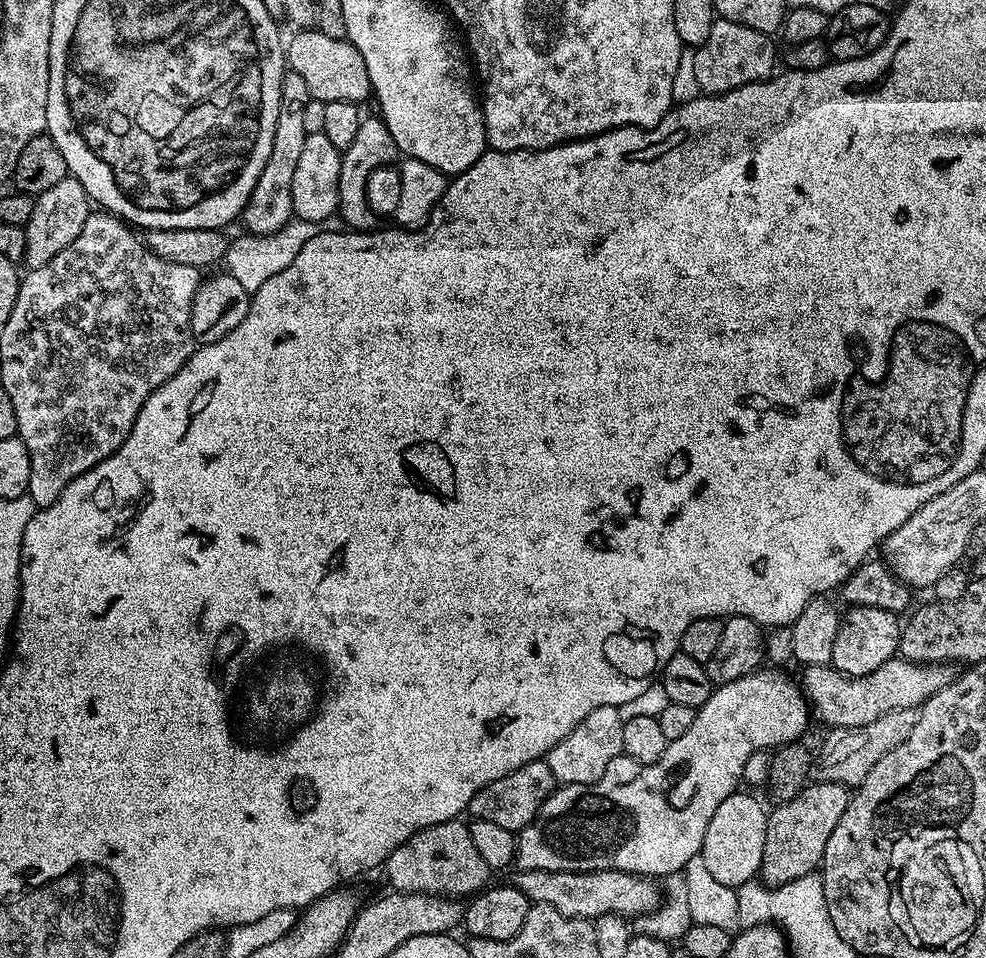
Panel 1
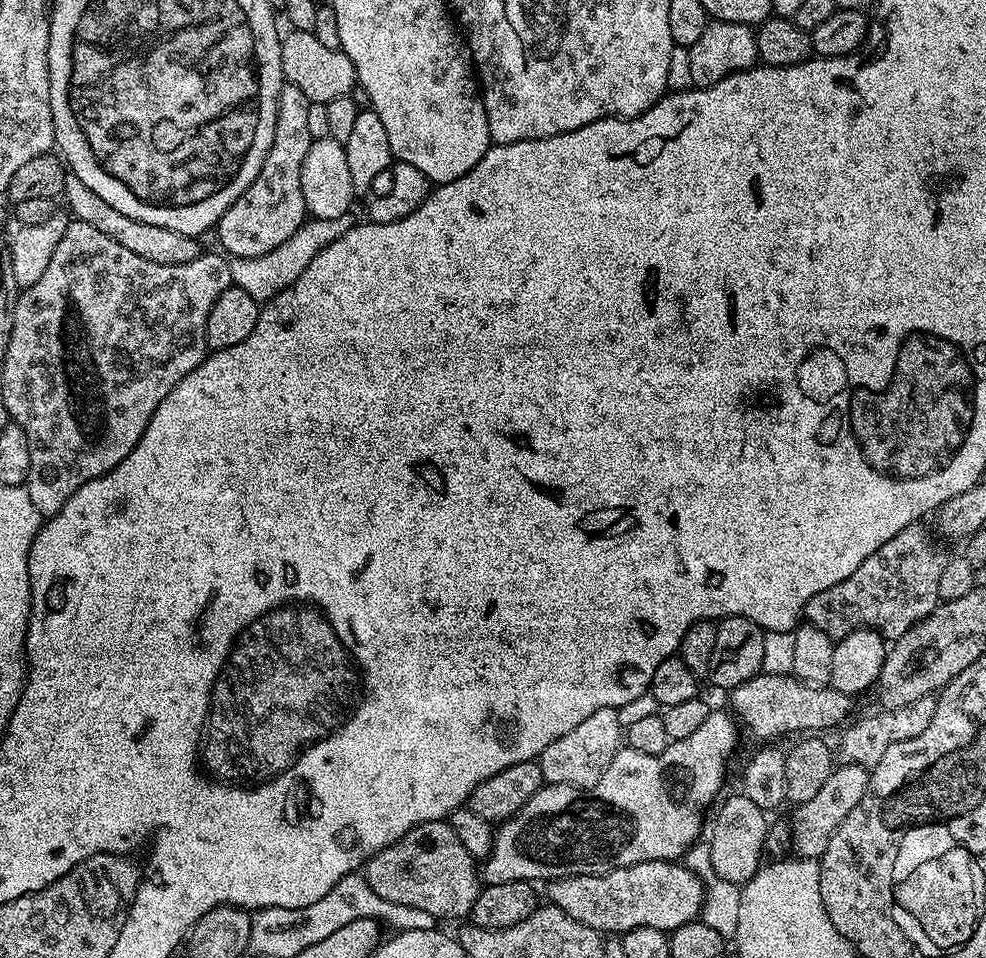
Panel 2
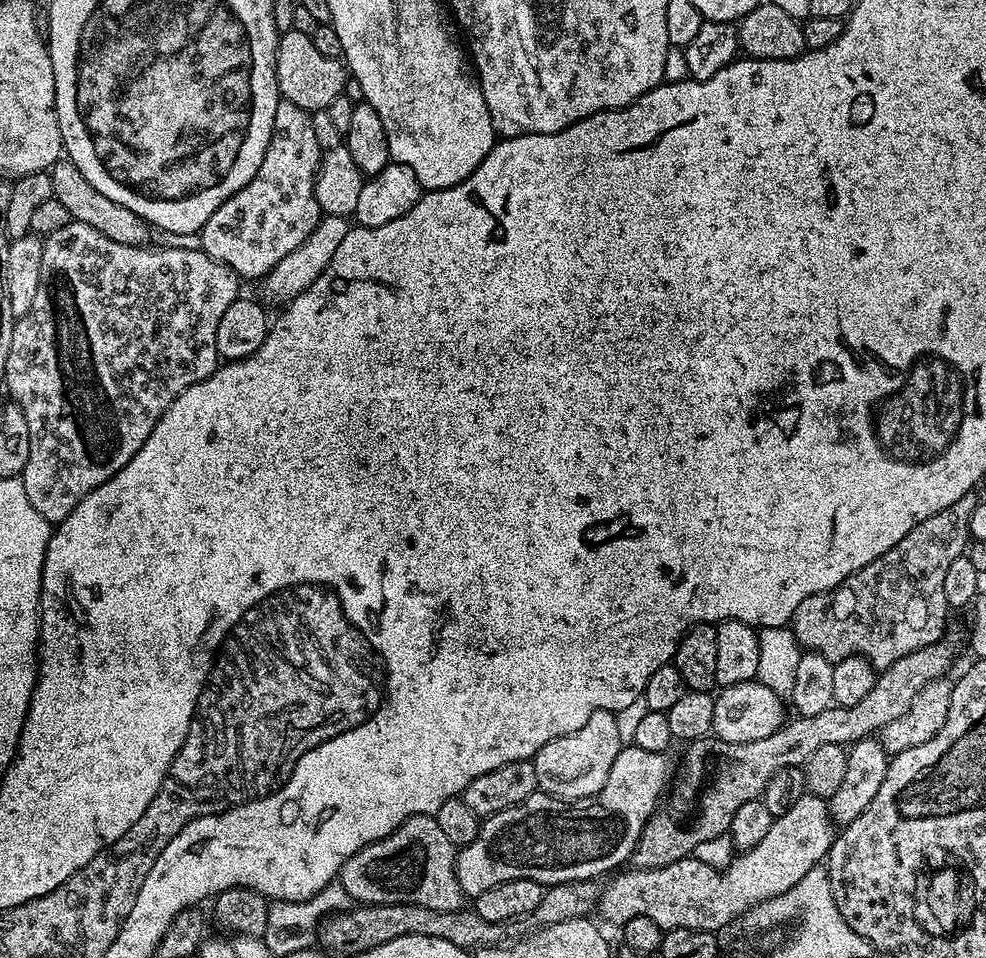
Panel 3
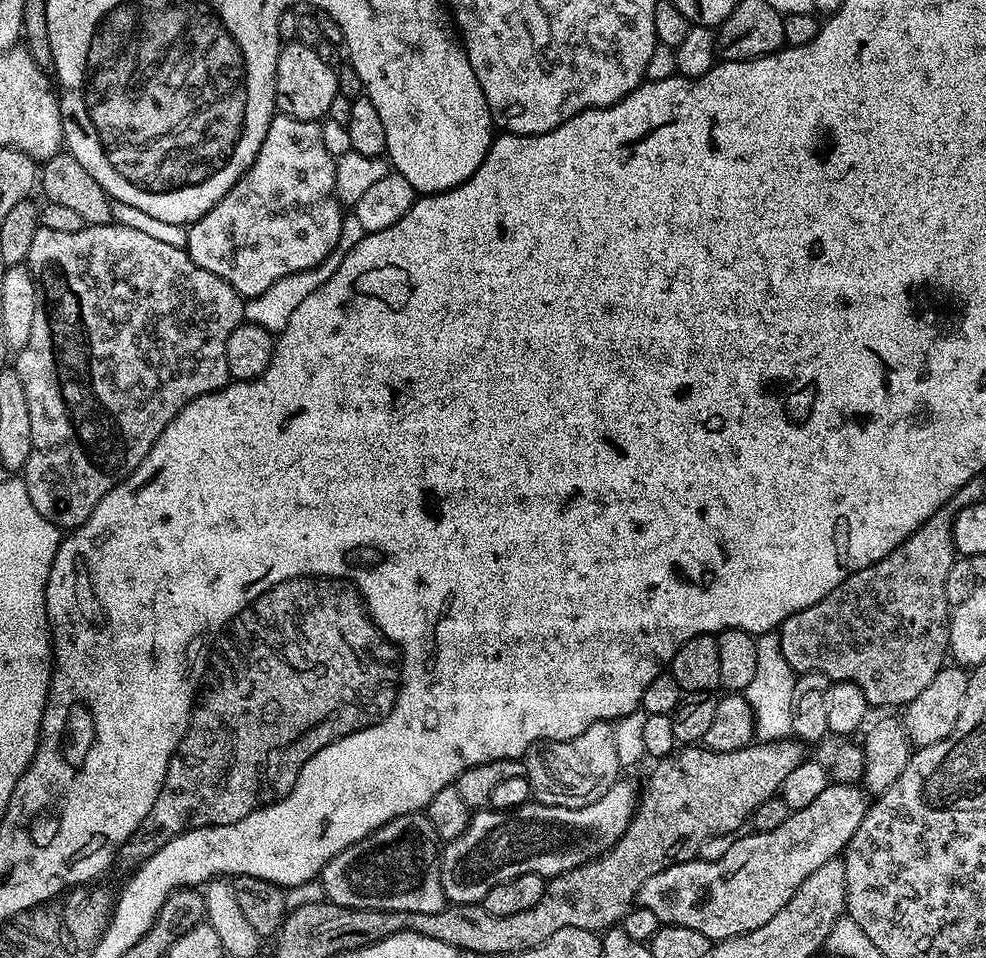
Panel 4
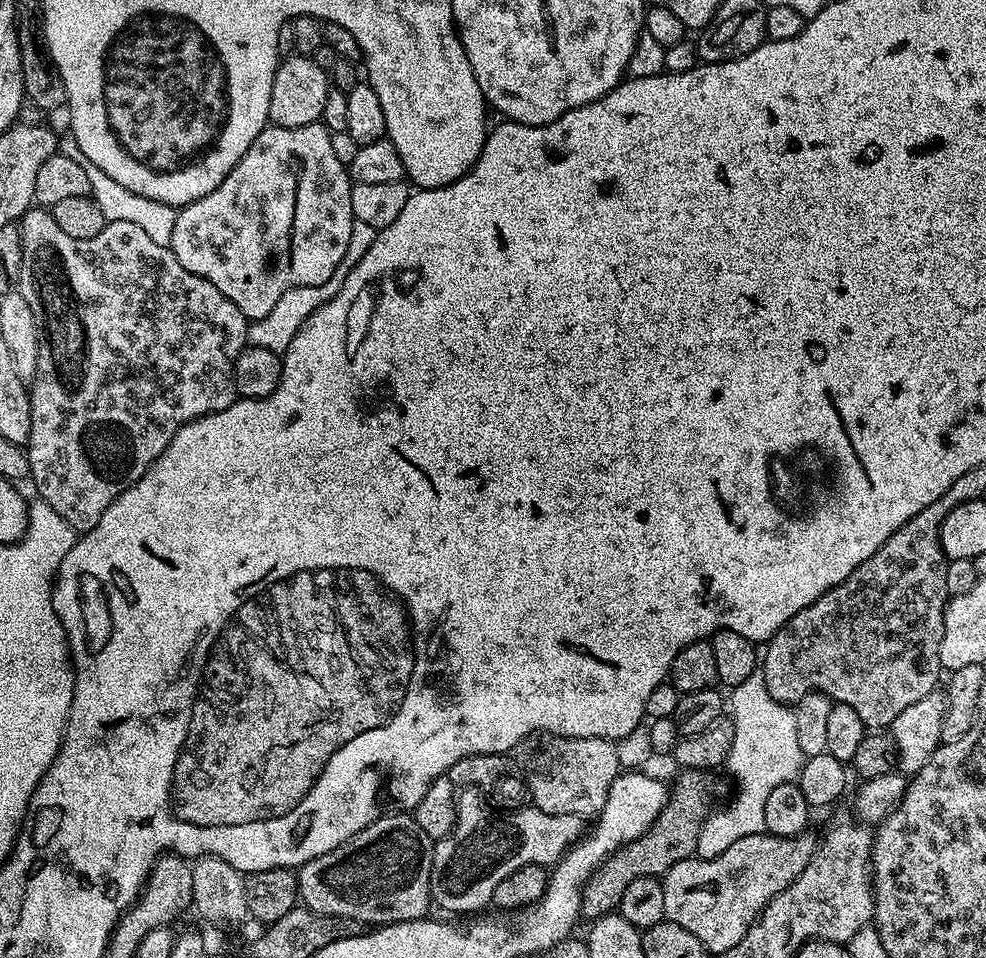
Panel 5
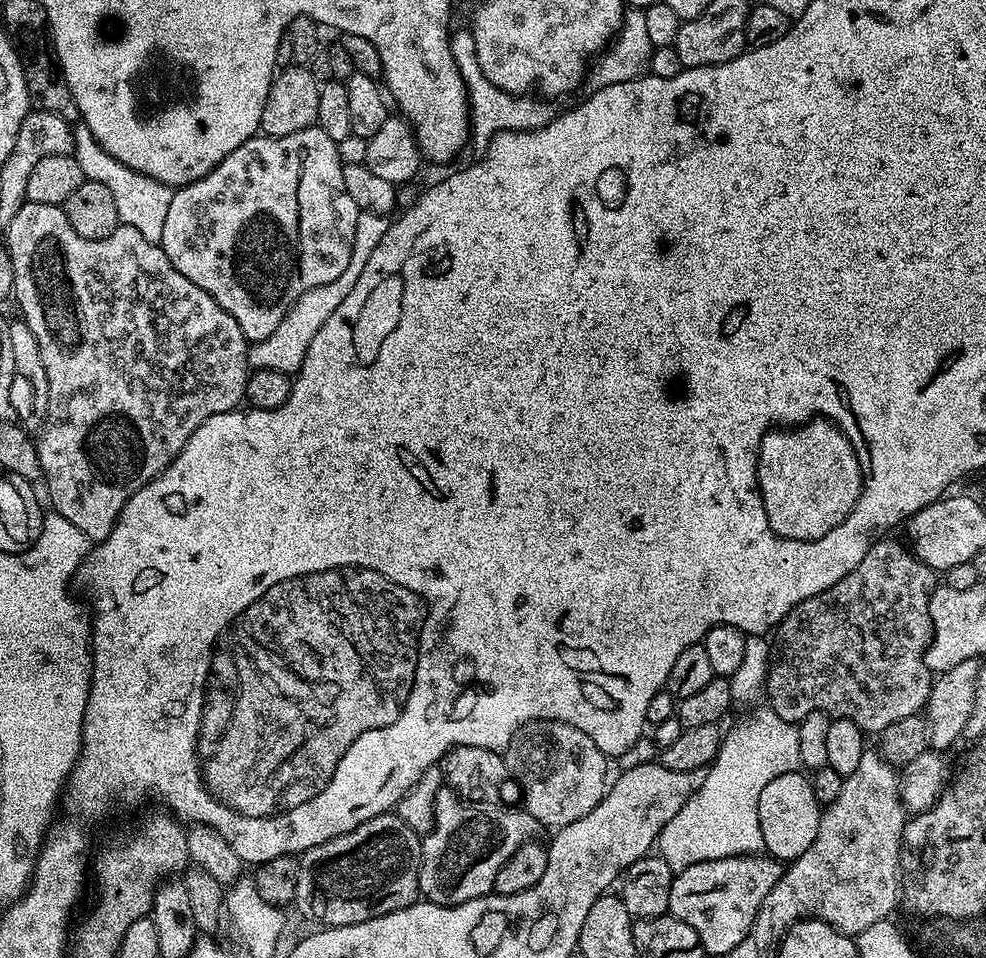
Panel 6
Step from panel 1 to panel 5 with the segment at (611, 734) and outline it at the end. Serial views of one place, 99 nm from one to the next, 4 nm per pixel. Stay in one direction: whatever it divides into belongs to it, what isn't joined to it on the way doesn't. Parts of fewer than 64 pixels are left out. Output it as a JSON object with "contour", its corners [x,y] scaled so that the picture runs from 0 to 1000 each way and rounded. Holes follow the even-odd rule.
{"contour":[[[546,763],[528,772],[521,782],[521,793],[525,806],[531,809],[531,818],[540,830],[539,838],[554,850],[578,850],[589,854],[603,853],[615,841],[615,833],[619,829],[619,820],[623,820],[631,803],[628,797],[626,778],[611,770],[578,770],[567,768],[561,764]]]}

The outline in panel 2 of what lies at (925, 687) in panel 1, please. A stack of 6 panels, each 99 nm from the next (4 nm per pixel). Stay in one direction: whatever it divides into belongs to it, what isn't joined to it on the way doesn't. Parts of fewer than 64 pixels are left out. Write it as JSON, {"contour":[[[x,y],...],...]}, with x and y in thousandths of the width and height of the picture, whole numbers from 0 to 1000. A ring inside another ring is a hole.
{"contour":[[[772,700],[770,706],[753,712],[753,716],[741,719],[740,727],[741,746],[754,759],[756,756],[769,771],[775,772],[771,775],[783,775],[786,773],[783,772],[786,768],[799,768],[802,764],[832,766],[835,765],[835,760],[851,761],[861,751],[859,747],[863,745],[866,735],[865,728],[854,724],[854,720],[846,720],[842,716],[815,714],[802,704],[794,706],[777,700]]]}

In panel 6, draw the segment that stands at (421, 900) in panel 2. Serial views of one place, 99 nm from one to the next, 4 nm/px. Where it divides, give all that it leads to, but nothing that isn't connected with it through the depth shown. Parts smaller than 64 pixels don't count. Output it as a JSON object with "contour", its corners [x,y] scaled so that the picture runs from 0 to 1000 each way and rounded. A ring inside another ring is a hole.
{"contour":[[[388,848],[386,852],[367,858],[367,862],[343,875],[335,875],[318,883],[303,895],[302,929],[298,948],[301,948],[310,959],[322,960],[322,966],[334,969],[355,967],[371,962],[375,958],[390,956],[400,950],[408,950],[423,943],[426,935],[427,896],[428,874],[416,866],[416,862],[408,858],[408,854],[404,854],[398,848]]]}

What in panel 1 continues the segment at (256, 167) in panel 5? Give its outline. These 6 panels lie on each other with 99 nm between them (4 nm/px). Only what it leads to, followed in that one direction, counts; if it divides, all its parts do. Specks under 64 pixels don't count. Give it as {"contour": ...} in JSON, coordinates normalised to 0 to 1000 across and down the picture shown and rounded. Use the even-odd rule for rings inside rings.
{"contour":[[[289,74],[284,87],[284,110],[282,111],[282,127],[278,132],[278,148],[274,152],[274,165],[270,165],[270,173],[266,173],[266,182],[262,182],[262,190],[254,203],[245,222],[246,241],[266,246],[278,244],[297,229],[296,204],[294,194],[298,190],[298,177],[302,173],[302,164],[306,161],[306,151],[310,149],[312,137],[308,130],[310,106],[316,104],[314,94],[310,94],[310,85],[306,77]]]}

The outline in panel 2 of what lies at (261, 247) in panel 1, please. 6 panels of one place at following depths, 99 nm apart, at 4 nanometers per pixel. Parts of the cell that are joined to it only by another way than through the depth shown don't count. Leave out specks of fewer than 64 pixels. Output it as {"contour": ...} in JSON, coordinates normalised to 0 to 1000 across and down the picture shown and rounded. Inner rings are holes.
{"contour":[[[355,220],[341,229],[315,229],[284,257],[274,261],[273,265],[268,265],[263,269],[241,270],[236,268],[232,272],[236,297],[249,304],[249,307],[253,307],[263,317],[276,313],[286,302],[293,301],[305,288],[313,273],[335,253],[341,252],[363,235],[365,228],[361,224],[360,220]]]}

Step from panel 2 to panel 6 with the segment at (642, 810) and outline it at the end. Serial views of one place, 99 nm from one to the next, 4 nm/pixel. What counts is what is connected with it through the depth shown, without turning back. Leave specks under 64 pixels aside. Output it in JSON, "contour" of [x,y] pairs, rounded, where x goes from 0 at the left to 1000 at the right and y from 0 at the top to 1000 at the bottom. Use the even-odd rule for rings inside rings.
{"contour":[[[448,822],[442,834],[442,857],[433,873],[428,877],[428,896],[426,897],[426,935],[436,944],[468,944],[477,942],[486,935],[499,931],[501,916],[505,908],[513,904],[517,891],[525,887],[546,867],[543,854],[534,846],[523,843],[506,843],[503,837],[487,838],[468,833],[463,828]]]}

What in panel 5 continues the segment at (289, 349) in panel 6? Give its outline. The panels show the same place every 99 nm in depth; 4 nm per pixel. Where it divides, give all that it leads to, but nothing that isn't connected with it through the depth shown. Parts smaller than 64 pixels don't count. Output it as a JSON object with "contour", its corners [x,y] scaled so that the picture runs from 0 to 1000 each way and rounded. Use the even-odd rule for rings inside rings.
{"contour":[[[358,230],[355,240],[355,257],[351,261],[340,288],[323,299],[302,299],[298,303],[290,303],[290,307],[286,307],[286,311],[282,311],[278,324],[274,324],[274,328],[270,328],[270,332],[262,332],[253,337],[252,359],[258,363],[288,368],[294,361],[294,357],[298,357],[298,349],[302,349],[306,336],[310,336],[310,332],[314,332],[314,328],[318,328],[318,324],[327,320],[336,309],[343,307],[351,286],[355,286],[355,282],[365,272],[367,265],[371,265],[371,261],[375,261],[382,241],[379,236],[371,236],[371,232]]]}

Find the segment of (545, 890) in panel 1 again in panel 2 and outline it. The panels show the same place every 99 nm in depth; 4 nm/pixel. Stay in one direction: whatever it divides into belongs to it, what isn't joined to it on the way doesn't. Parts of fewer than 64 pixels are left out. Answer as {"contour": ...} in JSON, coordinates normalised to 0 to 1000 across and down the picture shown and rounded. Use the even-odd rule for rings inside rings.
{"contour":[[[660,898],[620,906],[619,909],[611,910],[606,914],[571,914],[565,919],[555,920],[554,927],[556,927],[555,943],[559,947],[570,950],[578,958],[582,958],[582,962],[590,962],[610,975],[632,975],[647,967],[663,967],[663,971],[681,975],[688,967],[711,955],[716,934],[715,922],[693,901],[681,898]]]}

